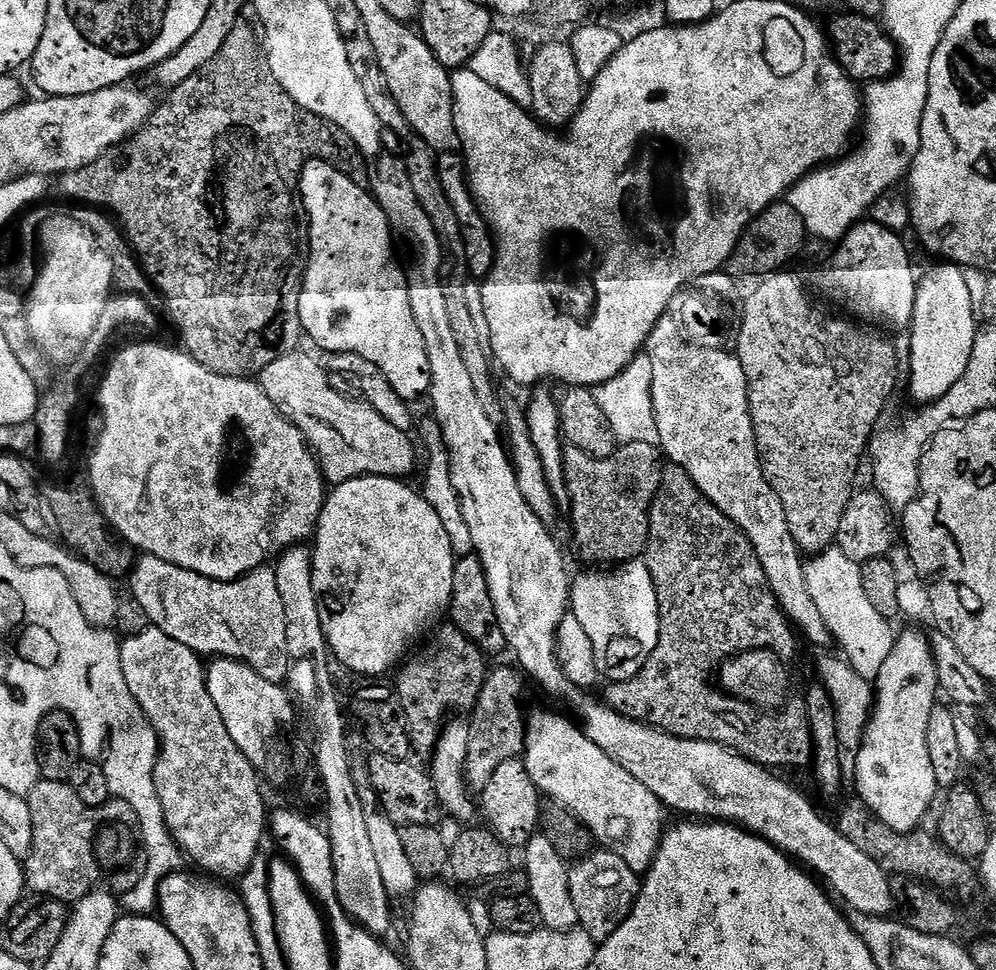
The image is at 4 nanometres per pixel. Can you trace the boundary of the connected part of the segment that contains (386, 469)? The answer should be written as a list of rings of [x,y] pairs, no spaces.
[[[297,350],[270,362],[270,366],[261,368],[258,373],[260,389],[274,402],[277,408],[287,420],[304,435],[304,441],[309,448],[316,453],[320,470],[329,485],[335,486],[353,480],[359,476],[394,476],[408,478],[408,475],[416,468],[416,448],[412,445],[412,436],[407,432],[398,430],[398,426],[390,426],[378,410],[374,410],[363,399],[351,400],[343,396],[334,385],[331,384],[329,373],[319,359],[307,356],[304,350]]]

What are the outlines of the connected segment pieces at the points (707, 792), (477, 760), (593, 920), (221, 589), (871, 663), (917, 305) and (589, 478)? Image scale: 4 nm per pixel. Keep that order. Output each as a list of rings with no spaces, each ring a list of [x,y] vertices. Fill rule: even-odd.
[[[407,174],[399,175],[373,175],[370,191],[380,209],[386,214],[393,233],[399,239],[401,236],[412,251],[408,256],[408,264],[406,260],[404,281],[406,294],[410,294],[414,326],[418,326],[419,332],[422,333],[422,346],[426,346],[426,358],[430,361],[428,396],[430,401],[432,400],[433,410],[436,411],[440,432],[444,435],[442,443],[448,450],[448,460],[452,464],[452,481],[462,506],[462,518],[466,518],[466,526],[470,526],[474,555],[480,559],[486,570],[490,598],[494,598],[494,614],[498,614],[498,626],[502,626],[502,634],[506,634],[508,652],[516,655],[515,663],[519,671],[531,683],[533,680],[542,691],[565,700],[576,711],[575,719],[590,738],[590,742],[594,742],[594,746],[598,746],[602,754],[610,754],[610,758],[614,758],[614,762],[618,762],[618,766],[626,770],[626,774],[638,778],[638,782],[642,782],[642,786],[646,786],[650,794],[654,794],[663,802],[665,809],[672,811],[673,808],[676,812],[685,812],[688,815],[685,817],[688,818],[734,824],[761,836],[781,852],[811,869],[837,897],[840,895],[855,913],[888,916],[894,908],[889,873],[884,872],[882,866],[874,862],[874,858],[862,854],[862,850],[858,850],[858,846],[854,846],[850,838],[843,836],[831,819],[827,820],[826,817],[820,816],[819,810],[802,793],[779,780],[776,777],[779,775],[775,771],[763,768],[760,764],[755,764],[754,761],[747,760],[746,757],[739,756],[720,744],[678,738],[652,728],[649,724],[632,720],[621,712],[615,712],[603,699],[595,700],[585,689],[576,688],[574,682],[566,678],[556,657],[556,631],[570,608],[570,575],[568,576],[567,570],[564,569],[564,556],[560,553],[555,538],[548,533],[549,525],[540,520],[538,514],[530,510],[526,498],[522,498],[522,490],[518,490],[516,470],[502,441],[501,429],[500,432],[496,429],[496,424],[492,421],[493,413],[485,408],[482,398],[478,398],[478,390],[474,390],[474,382],[471,381],[470,373],[466,371],[462,359],[462,348],[458,346],[458,338],[454,338],[454,324],[450,318],[453,305],[448,301],[448,296],[444,293],[444,284],[440,281],[446,249],[434,230],[434,222],[430,222],[426,210],[418,206],[418,197],[414,195],[414,186],[410,186],[410,178]]]
[[[493,667],[484,678],[482,694],[478,694],[476,704],[470,709],[470,750],[466,770],[469,785],[476,790],[484,789],[486,782],[490,782],[490,774],[494,774],[502,762],[517,759],[524,750],[526,680],[515,667],[512,668]]]
[[[593,850],[583,859],[575,861],[568,869],[568,881],[574,910],[578,910],[578,925],[597,942],[608,940],[610,934],[614,934],[614,930],[618,930],[632,913],[642,883],[638,873],[630,870],[618,854],[607,850]]]
[[[144,554],[135,561],[130,573],[132,592],[140,608],[149,616],[155,627],[161,628],[170,638],[197,653],[201,658],[237,660],[262,674],[270,682],[287,681],[292,659],[286,646],[286,610],[278,595],[275,571],[265,566],[246,574],[241,580],[215,580],[190,570],[182,570],[170,562],[162,562],[159,555]]]
[[[832,547],[811,557],[804,567],[807,586],[814,604],[822,613],[833,639],[841,644],[843,655],[852,669],[870,682],[882,670],[895,644],[895,631],[891,621],[878,612],[866,596],[859,564],[850,561],[840,548]]]
[[[936,262],[936,265],[929,270],[928,273],[919,277],[916,285],[916,301],[914,302],[914,314],[912,315],[912,327],[910,335],[912,341],[908,344],[908,360],[906,356],[906,372],[912,375],[912,396],[917,400],[917,405],[927,406],[932,404],[938,398],[942,398],[942,394],[946,394],[946,390],[950,390],[950,386],[954,386],[954,382],[958,382],[958,378],[962,378],[962,374],[966,374],[966,366],[970,366],[970,354],[974,350],[974,338],[978,331],[978,304],[974,299],[974,292],[972,296],[972,288],[968,285],[965,269],[961,265],[953,264],[951,262]]]
[[[634,442],[633,444],[620,444],[616,453],[610,458],[594,458],[587,456],[582,450],[568,446],[564,449],[564,485],[568,491],[567,507],[572,507],[572,536],[576,539],[576,548],[580,556],[588,566],[619,566],[630,560],[639,560],[645,555],[648,546],[648,515],[652,512],[652,503],[660,489],[660,483],[666,471],[665,461],[662,459],[662,452],[655,444],[646,442]]]

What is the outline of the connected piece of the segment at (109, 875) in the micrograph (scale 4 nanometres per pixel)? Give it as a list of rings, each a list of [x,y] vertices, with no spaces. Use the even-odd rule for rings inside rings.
[[[38,780],[34,787],[27,794],[27,802],[30,806],[31,817],[34,825],[34,846],[31,848],[31,854],[24,861],[24,880],[25,887],[33,894],[39,897],[53,898],[65,904],[73,904],[82,899],[86,893],[95,891],[98,887],[107,886],[111,891],[123,894],[133,889],[145,876],[148,869],[149,854],[146,853],[145,842],[142,841],[142,832],[137,815],[134,814],[133,808],[121,800],[112,799],[100,808],[90,808],[78,797],[67,781],[59,780],[50,782],[49,780]]]

